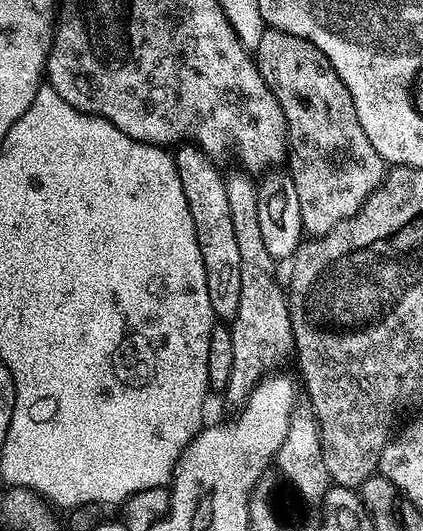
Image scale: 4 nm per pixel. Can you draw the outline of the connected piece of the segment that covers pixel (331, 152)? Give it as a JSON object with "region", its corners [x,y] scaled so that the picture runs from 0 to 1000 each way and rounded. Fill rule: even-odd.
{"region":[[[626,53],[600,113],[648,186],[657,186],[667,217],[676,217],[676,324],[704,367],[721,441],[768,439],[861,386],[863,373],[905,339],[913,305],[865,262],[818,156],[799,149],[780,111],[742,81],[676,58]]]}

